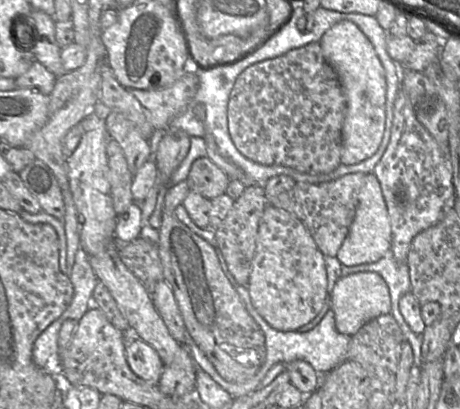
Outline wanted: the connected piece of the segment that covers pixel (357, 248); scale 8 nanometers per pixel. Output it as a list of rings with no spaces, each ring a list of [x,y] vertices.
[[[373,173],[365,174],[349,233],[336,257],[342,265],[353,266],[378,261],[391,247],[391,223],[381,185]]]

